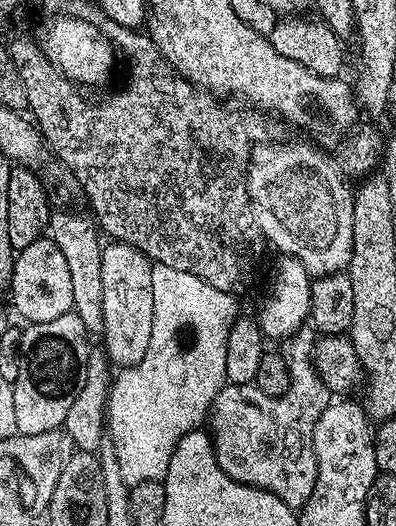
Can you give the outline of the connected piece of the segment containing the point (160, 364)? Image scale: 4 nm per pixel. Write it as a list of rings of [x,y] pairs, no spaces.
[[[154,266],[151,273],[151,297],[155,301],[155,313],[151,317],[151,341],[147,345],[147,353],[143,353],[143,357],[134,367],[120,368],[116,372],[115,378],[112,380],[108,390],[107,439],[115,449],[115,457],[119,459],[119,473],[123,473],[123,481],[129,488],[139,485],[139,481],[164,480],[167,473],[167,465],[171,461],[171,453],[175,449],[175,445],[179,445],[179,441],[188,431],[200,428],[206,422],[209,406],[213,403],[213,398],[225,388],[227,382],[225,374],[227,373],[228,334],[231,333],[234,320],[239,315],[237,303],[233,300],[236,298],[230,292],[215,289],[211,285],[207,285],[207,281],[203,281],[199,276],[192,275],[186,271],[180,271],[174,267]]]

